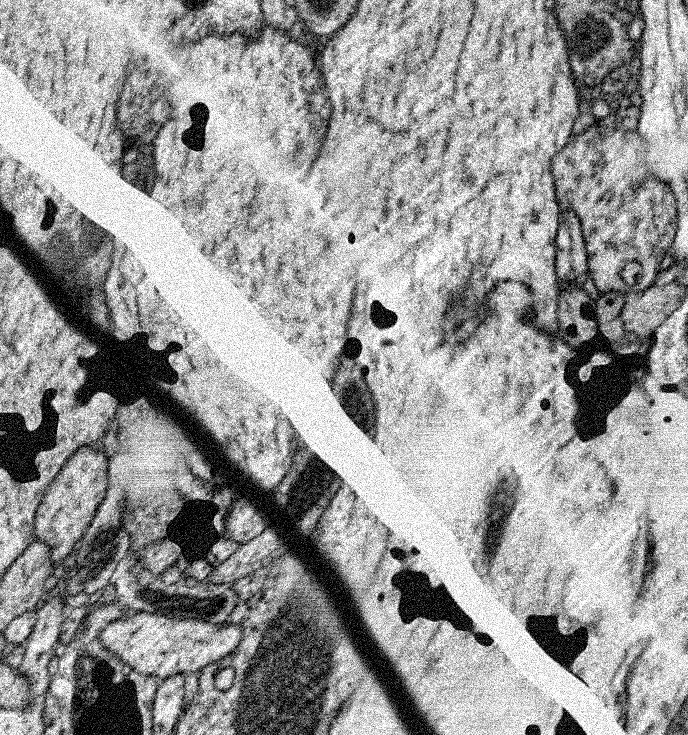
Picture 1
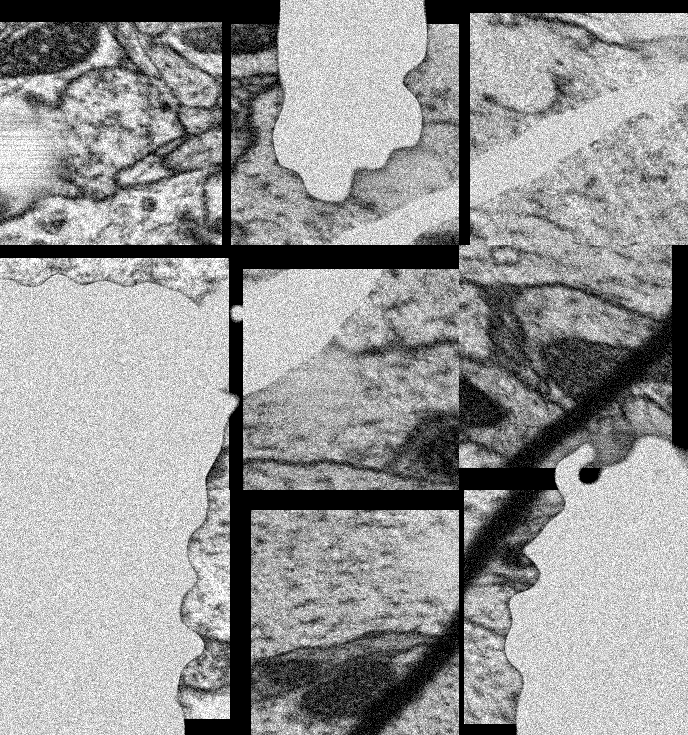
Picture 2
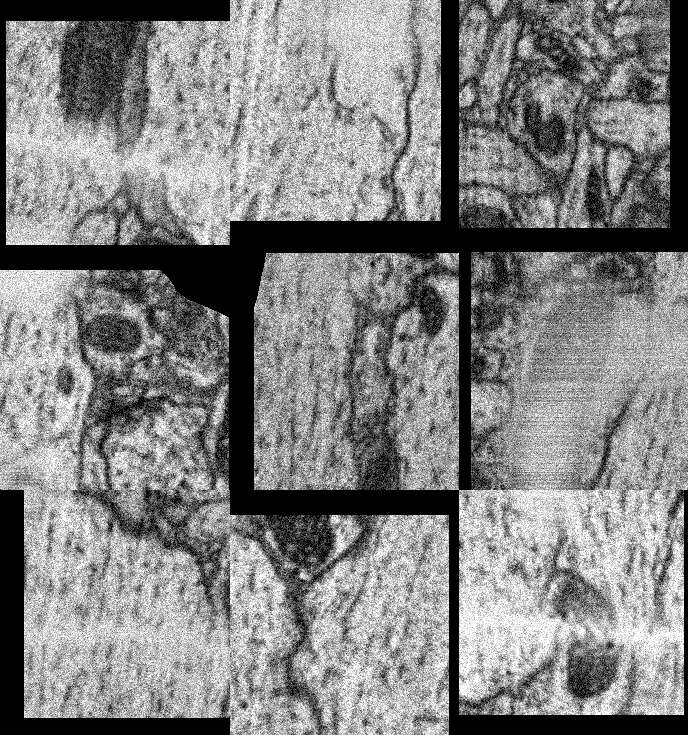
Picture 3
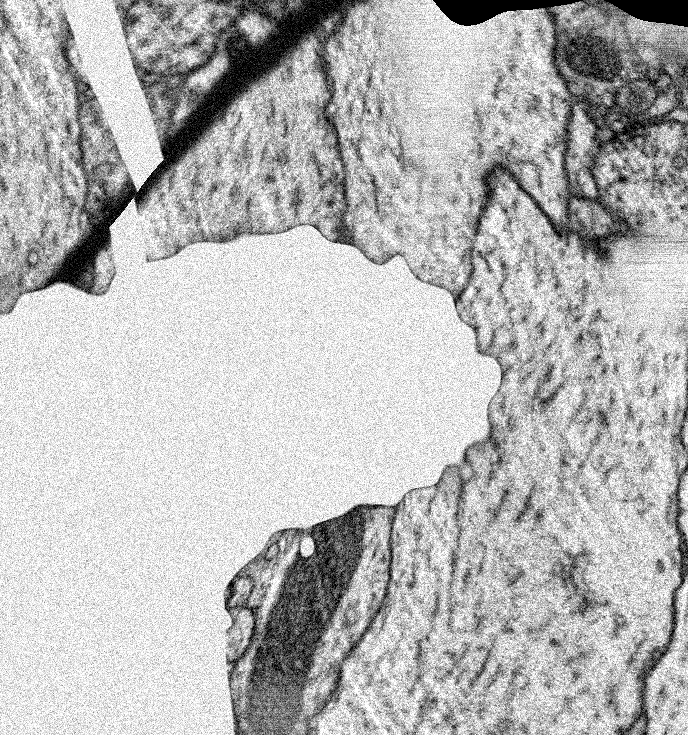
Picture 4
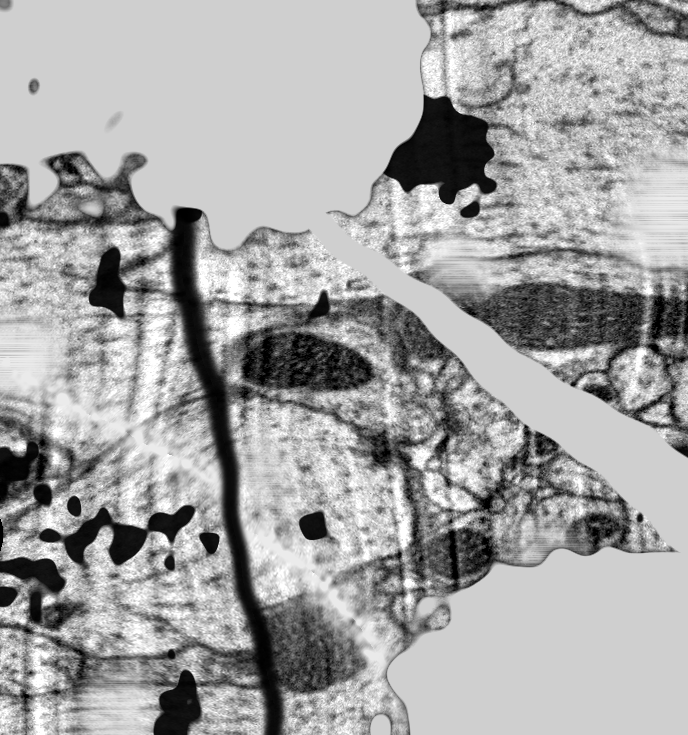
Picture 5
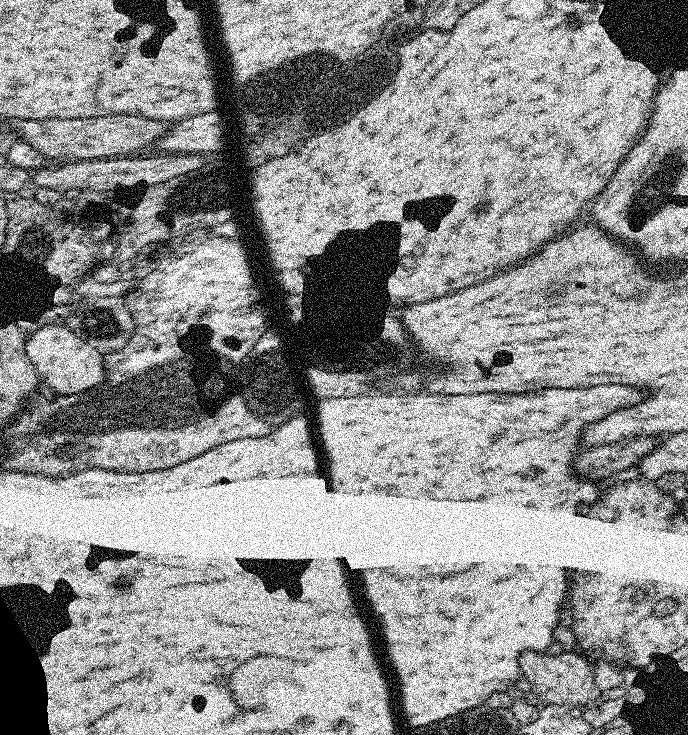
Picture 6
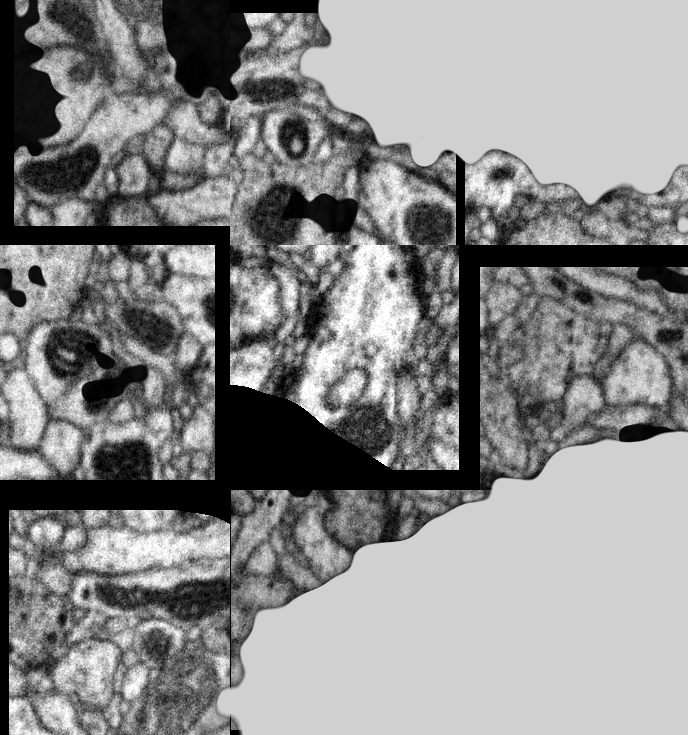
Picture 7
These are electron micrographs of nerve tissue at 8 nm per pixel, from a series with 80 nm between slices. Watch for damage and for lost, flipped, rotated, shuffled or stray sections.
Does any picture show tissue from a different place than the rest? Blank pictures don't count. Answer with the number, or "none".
7

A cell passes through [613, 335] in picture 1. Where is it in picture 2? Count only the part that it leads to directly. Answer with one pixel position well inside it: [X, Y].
[197, 120]

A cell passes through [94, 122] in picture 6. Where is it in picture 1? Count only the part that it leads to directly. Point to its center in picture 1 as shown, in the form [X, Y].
[20, 590]

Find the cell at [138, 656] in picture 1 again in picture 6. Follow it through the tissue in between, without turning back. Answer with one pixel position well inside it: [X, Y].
[69, 368]

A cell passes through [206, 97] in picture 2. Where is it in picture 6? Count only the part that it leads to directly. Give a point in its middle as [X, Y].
[567, 679]

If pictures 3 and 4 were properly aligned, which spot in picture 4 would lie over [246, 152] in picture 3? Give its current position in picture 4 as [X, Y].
[469, 652]

